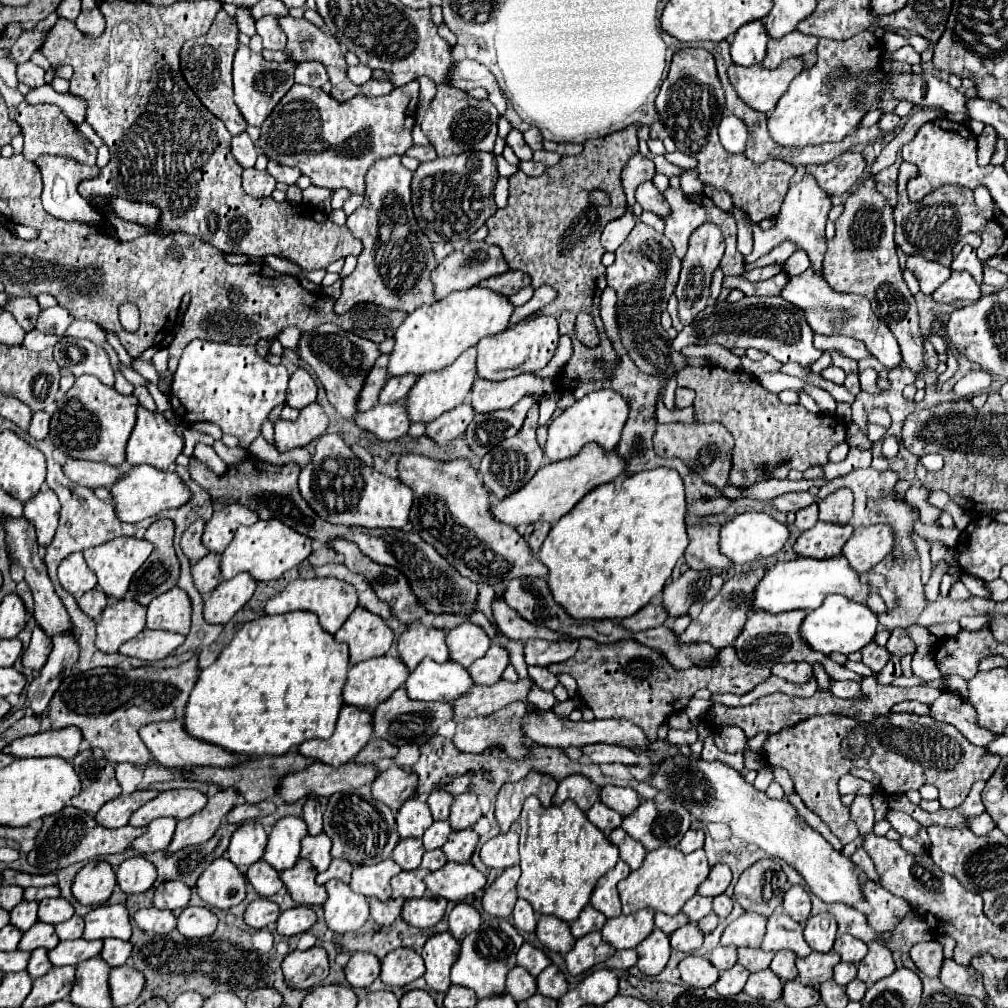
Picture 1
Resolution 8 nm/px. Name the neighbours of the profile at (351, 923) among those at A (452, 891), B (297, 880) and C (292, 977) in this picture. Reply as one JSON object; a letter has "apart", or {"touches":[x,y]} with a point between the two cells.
{"A":"apart","B":{"touches":[327,894]},"C":"apart"}

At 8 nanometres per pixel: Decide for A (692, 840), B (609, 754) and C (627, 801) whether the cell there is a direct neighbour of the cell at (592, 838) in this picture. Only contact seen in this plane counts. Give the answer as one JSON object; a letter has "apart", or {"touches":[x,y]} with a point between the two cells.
{"A":"apart","B":"apart","C":"apart"}

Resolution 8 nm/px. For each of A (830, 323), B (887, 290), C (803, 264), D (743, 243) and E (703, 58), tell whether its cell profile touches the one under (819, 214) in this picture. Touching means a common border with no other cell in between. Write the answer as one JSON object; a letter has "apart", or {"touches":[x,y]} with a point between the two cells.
{"A":{"touches":[816,271]},"B":{"touches":[824,256]},"C":{"touches":[806,255]},"D":{"touches":[753,235]},"E":{"touches":[781,202]}}

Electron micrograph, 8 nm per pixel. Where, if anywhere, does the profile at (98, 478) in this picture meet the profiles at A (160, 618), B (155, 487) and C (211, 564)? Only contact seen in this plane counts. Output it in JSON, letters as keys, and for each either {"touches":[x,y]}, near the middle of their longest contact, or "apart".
{"A":"apart","B":{"touches":[116,479]},"C":"apart"}

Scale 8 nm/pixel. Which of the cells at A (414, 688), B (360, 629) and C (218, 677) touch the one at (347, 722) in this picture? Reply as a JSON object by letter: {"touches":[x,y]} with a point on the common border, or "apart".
{"A":"apart","B":"apart","C":{"touches":[331,734]}}

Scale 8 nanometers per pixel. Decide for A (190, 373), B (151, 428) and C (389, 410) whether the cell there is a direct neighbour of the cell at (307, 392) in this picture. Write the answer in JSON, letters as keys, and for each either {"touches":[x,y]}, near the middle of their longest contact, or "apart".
{"A":{"touches":[286,389]},"B":"apart","C":"apart"}

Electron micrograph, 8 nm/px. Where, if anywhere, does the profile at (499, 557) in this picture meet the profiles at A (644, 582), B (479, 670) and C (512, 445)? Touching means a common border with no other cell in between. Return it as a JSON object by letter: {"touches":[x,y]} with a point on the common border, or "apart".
{"A":{"touches":[543,565]},"B":"apart","C":{"touches":[483,483]}}

